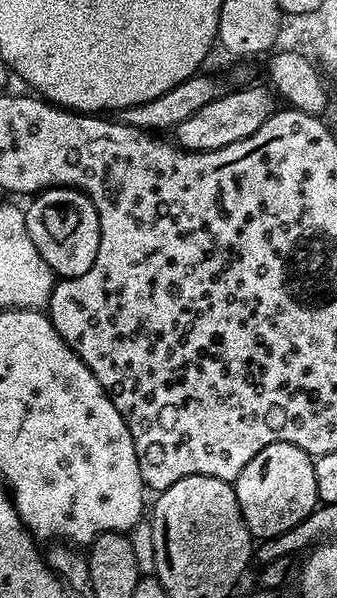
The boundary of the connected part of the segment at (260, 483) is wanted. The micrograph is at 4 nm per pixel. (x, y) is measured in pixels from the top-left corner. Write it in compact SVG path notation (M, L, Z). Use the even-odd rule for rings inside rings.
M276 442L272 446L264 446L244 470L240 470L238 479L233 481L234 493L240 506L240 514L248 526L251 537L259 541L271 540L304 522L308 514L312 514L319 507L318 491L316 490L316 474L314 473L314 460L309 452L300 450L300 446L292 446L288 442Z

